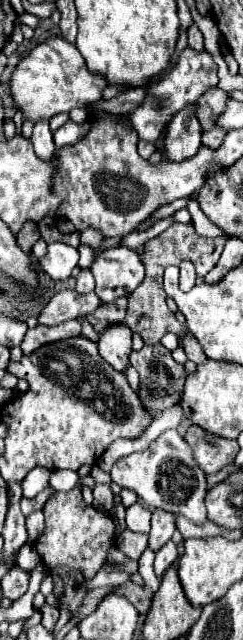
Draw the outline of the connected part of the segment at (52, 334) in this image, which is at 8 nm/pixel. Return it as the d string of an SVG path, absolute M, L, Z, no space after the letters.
M67 321L63 325L55 325L55 327L47 327L47 325L37 325L33 329L27 331L21 349L25 355L31 355L35 349L39 349L45 343L53 343L53 341L61 341L61 339L69 339L81 335L81 325L79 321Z

